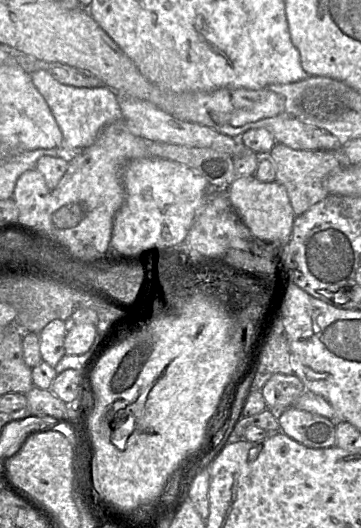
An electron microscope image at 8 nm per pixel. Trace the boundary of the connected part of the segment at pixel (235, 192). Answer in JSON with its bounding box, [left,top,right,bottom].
[226,176,295,259]

